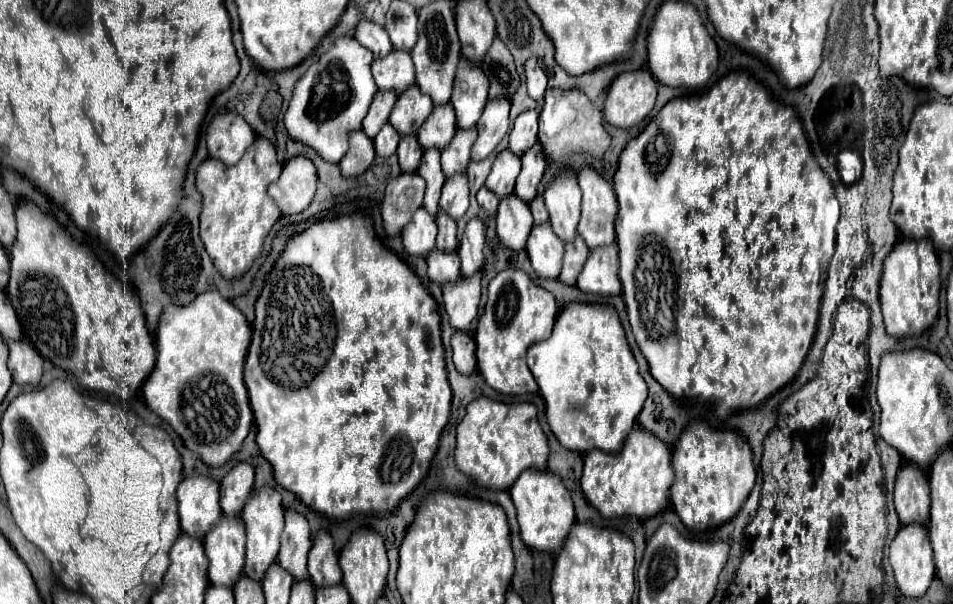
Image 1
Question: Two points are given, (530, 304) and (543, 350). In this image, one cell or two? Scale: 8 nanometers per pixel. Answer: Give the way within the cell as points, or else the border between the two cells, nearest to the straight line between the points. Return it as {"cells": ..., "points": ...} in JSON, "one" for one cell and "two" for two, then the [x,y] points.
{"cells":"two","points":[[538,393],[538,384],[528,364],[525,362],[526,353],[532,343],[547,339],[551,335],[560,307]]}

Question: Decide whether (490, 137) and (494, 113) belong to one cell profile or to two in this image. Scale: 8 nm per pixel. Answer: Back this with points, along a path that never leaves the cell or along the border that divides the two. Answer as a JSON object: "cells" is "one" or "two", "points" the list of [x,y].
{"cells":"one","points":[[492,125]]}

